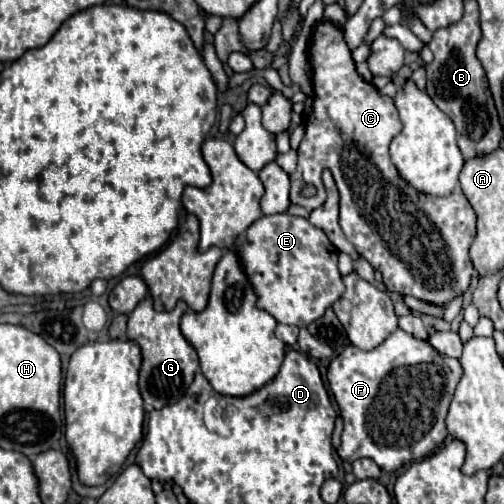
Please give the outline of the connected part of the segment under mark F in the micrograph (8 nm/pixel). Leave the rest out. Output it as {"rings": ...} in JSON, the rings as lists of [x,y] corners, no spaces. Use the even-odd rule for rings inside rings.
{"rings":[[[400,328],[374,350],[346,346],[328,366],[330,390],[344,420],[338,456],[348,462],[366,456],[386,472],[424,458],[448,436],[444,418],[460,376],[456,358],[440,356],[428,342]]]}

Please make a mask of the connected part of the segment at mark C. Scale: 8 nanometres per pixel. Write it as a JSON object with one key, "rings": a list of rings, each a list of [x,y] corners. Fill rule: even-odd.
{"rings":[[[328,20],[316,22],[310,36],[308,58],[312,64],[314,106],[308,116],[306,134],[298,148],[298,168],[290,174],[290,202],[304,206],[308,212],[312,212],[316,206],[322,206],[326,200],[326,192],[320,174],[324,168],[328,168],[340,190],[340,226],[348,242],[354,244],[356,252],[382,274],[388,292],[396,292],[400,296],[410,294],[434,304],[448,304],[456,294],[466,292],[470,276],[474,272],[472,260],[468,256],[470,244],[476,236],[476,214],[472,204],[468,202],[460,186],[450,196],[438,198],[418,192],[398,174],[388,154],[390,140],[400,132],[398,110],[390,96],[380,94],[374,84],[366,82],[356,72],[350,48],[344,40],[344,32],[340,26]],[[304,186],[314,186],[316,194],[302,196]]]}

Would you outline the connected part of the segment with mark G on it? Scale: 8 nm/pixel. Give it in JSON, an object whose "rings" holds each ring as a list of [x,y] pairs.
{"rings":[[[146,296],[128,318],[128,338],[134,340],[142,350],[140,368],[140,392],[148,406],[162,408],[184,396],[198,370],[198,356],[194,346],[180,332],[180,318],[188,310],[186,302],[178,302],[172,312],[156,312],[152,306],[152,296]]]}

